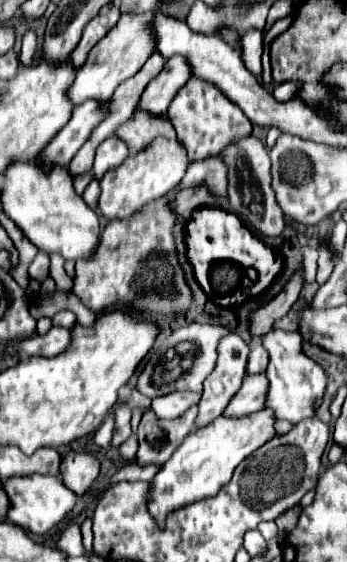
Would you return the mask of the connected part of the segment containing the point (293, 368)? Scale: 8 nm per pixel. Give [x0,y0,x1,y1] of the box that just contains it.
[261,328,327,424]

